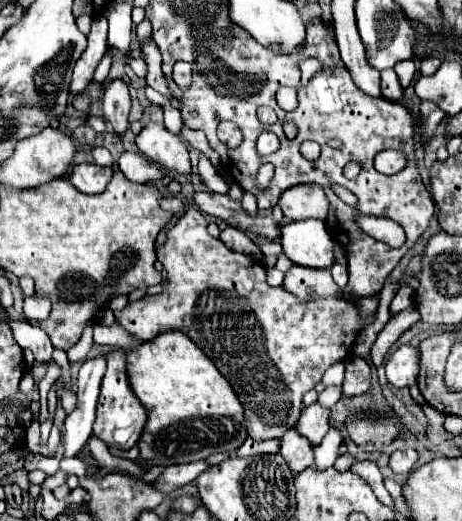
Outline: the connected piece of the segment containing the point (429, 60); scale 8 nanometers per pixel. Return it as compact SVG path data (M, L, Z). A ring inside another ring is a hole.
M427 56L427 58L423 58L421 60L421 74L423 76L431 76L431 74L435 74L437 72L437 68L441 66L441 60L439 58L435 58L435 56Z

